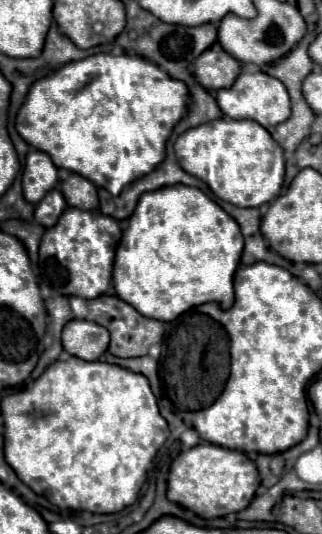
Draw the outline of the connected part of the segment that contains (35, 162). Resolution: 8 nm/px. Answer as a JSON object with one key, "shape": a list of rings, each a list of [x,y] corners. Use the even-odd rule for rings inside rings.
{"shape":[[[30,151],[26,155],[26,165],[22,173],[24,199],[28,203],[38,203],[52,187],[58,183],[58,169],[42,151]]]}

